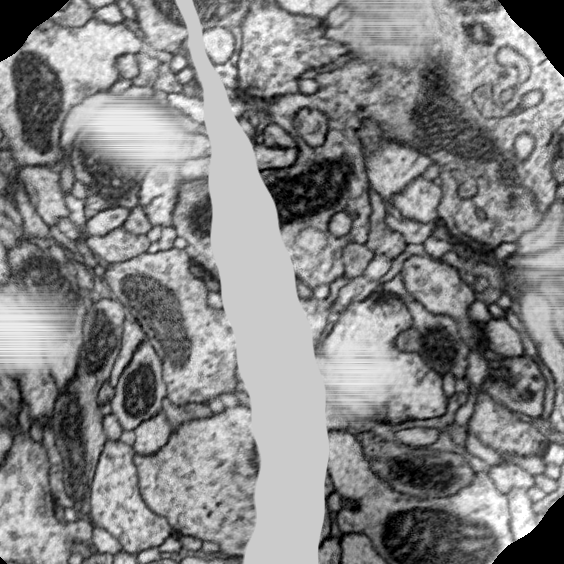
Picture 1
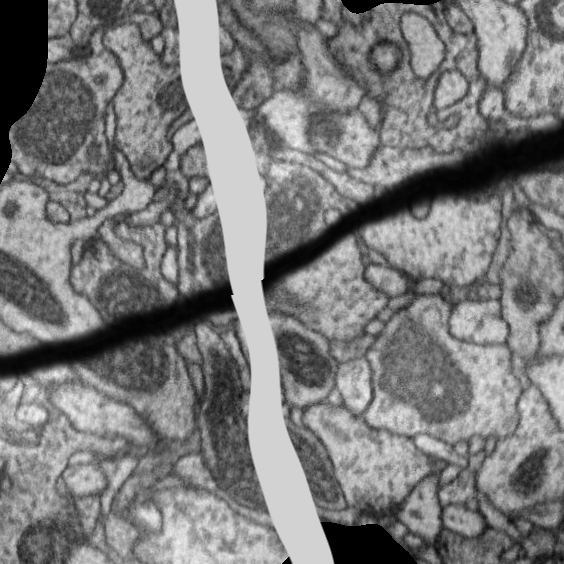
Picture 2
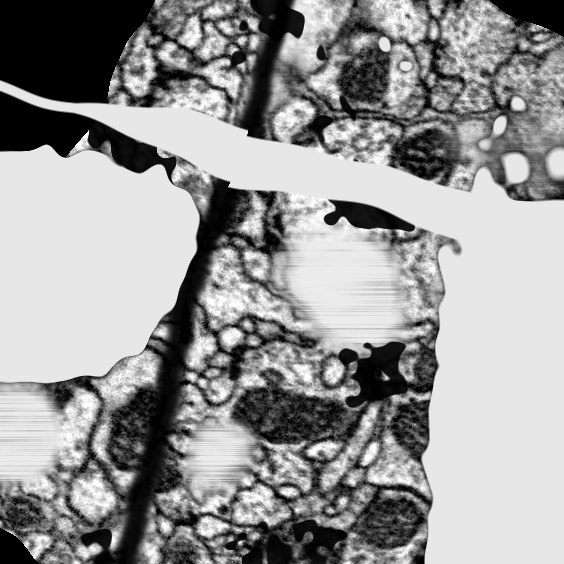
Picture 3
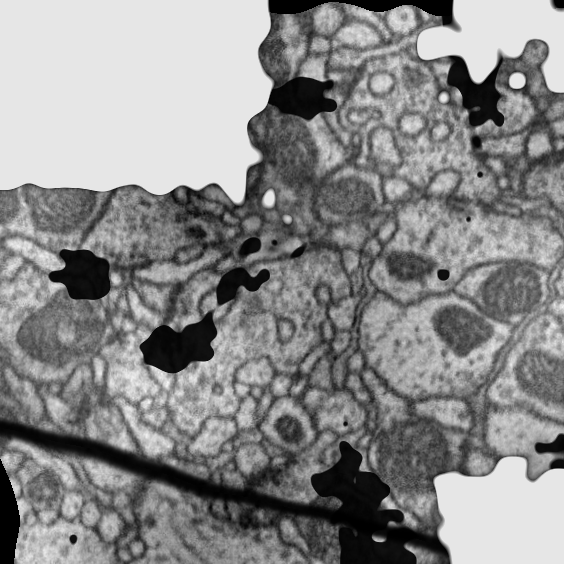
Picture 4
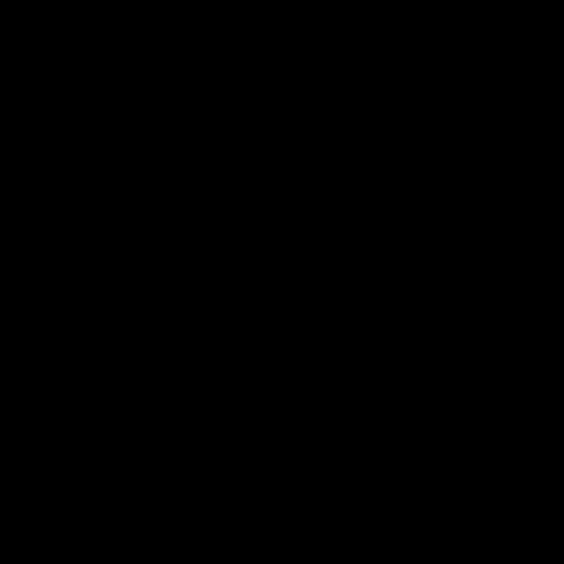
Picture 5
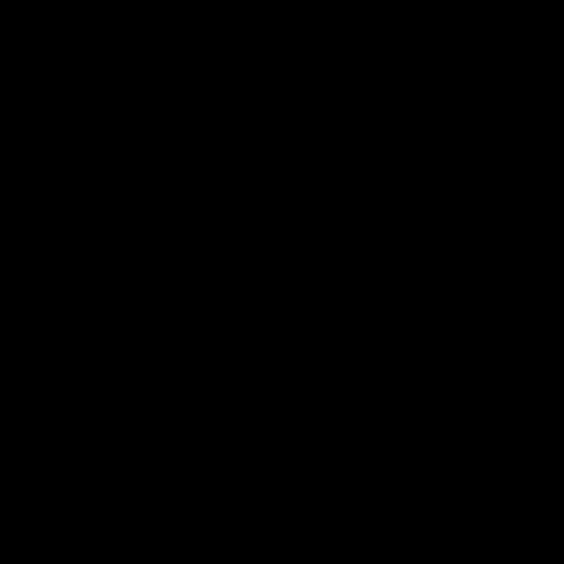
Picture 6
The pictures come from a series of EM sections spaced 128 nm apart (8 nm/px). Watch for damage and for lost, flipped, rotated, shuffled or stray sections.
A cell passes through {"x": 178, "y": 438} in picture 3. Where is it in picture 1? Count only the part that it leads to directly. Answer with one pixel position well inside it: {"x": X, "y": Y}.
{"x": 137, "y": 224}

